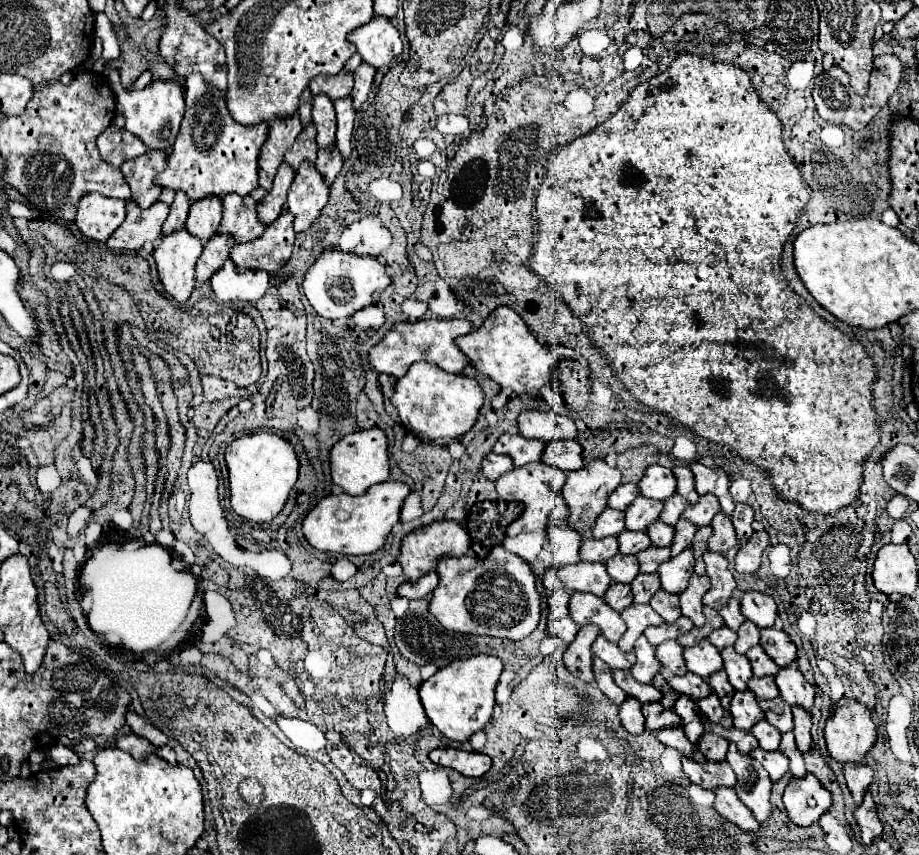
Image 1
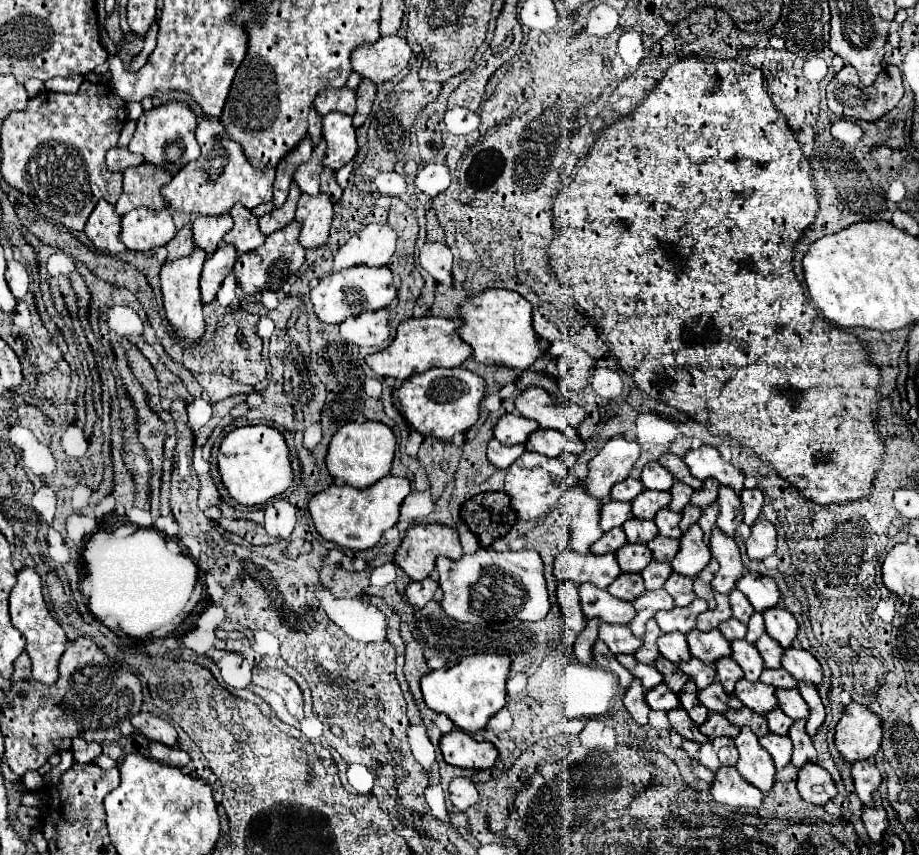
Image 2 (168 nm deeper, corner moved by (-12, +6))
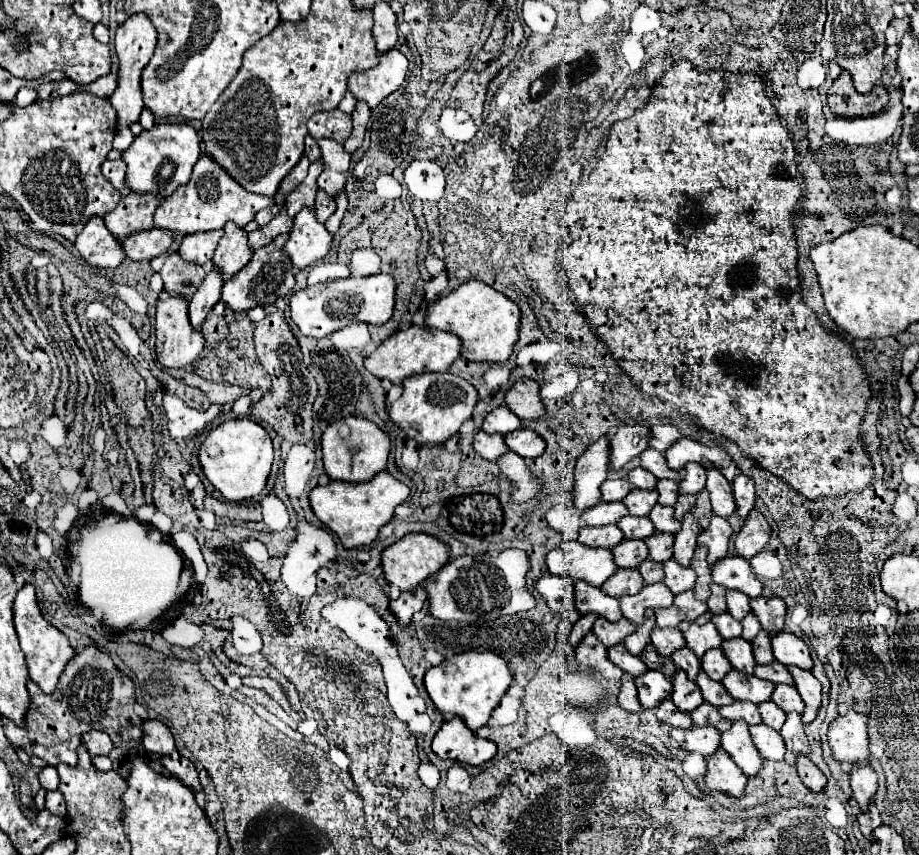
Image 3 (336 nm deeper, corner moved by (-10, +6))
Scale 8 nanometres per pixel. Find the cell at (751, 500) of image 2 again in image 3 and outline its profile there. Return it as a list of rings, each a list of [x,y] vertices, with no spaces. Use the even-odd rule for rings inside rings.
[[[737,476],[733,480],[733,496],[735,496],[735,504],[737,504],[737,514],[739,516],[747,516],[753,506],[755,506],[755,484],[749,476]]]

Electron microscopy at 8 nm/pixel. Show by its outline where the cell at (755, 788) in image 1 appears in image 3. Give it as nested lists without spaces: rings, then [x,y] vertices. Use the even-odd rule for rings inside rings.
[[[737,720],[731,730],[721,734],[723,750],[733,758],[733,762],[743,770],[743,774],[753,776],[759,774],[763,768],[763,758],[759,750],[755,750],[755,744],[751,742],[749,726],[743,720]]]

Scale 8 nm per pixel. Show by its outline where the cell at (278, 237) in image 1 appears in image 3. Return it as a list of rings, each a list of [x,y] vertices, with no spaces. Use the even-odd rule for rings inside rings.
[[[279,234],[279,238],[273,238],[267,246],[255,250],[253,258],[247,262],[247,266],[243,266],[243,270],[239,274],[235,274],[235,278],[231,278],[223,284],[221,300],[231,310],[243,312],[243,310],[251,310],[255,306],[267,306],[267,304],[273,304],[273,302],[285,298],[293,290],[293,286],[295,286],[293,266],[291,266],[291,258],[287,258],[287,252],[283,250],[283,244],[287,242],[287,238],[289,238],[289,234]]]

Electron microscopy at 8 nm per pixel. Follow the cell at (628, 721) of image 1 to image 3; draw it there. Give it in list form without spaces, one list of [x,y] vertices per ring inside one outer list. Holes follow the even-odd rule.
[[[623,674],[623,680],[621,680],[621,692],[619,692],[619,706],[627,712],[641,712],[643,706],[637,698],[637,686],[635,686],[635,680],[631,674]]]

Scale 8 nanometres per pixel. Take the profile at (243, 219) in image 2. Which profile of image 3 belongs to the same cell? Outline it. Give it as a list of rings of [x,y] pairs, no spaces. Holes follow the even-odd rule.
[[[227,222],[223,230],[225,234],[219,240],[219,246],[213,256],[213,264],[219,266],[223,274],[233,276],[251,260],[253,252],[247,246],[247,232],[243,228],[233,226],[233,222]]]

